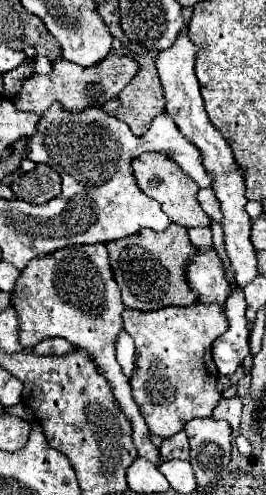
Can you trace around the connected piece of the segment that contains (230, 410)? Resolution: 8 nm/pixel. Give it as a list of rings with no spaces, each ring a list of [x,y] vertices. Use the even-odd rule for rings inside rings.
[[[234,395],[230,399],[222,397],[218,401],[218,405],[214,407],[212,417],[214,419],[224,419],[224,421],[230,423],[232,429],[238,429],[238,425],[240,425],[240,413],[242,413],[242,397]]]

